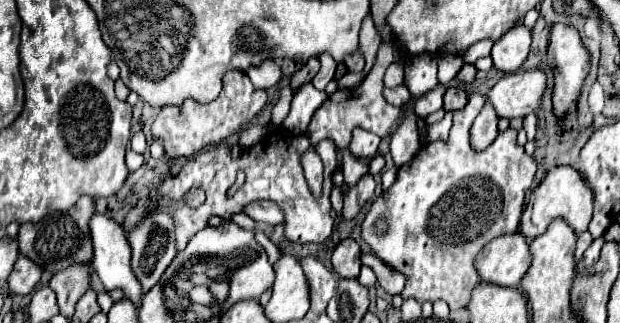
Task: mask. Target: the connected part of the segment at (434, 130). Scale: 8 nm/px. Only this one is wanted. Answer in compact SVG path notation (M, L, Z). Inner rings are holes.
M446 112L445 117L439 121L439 123L435 123L435 125L427 125L425 127L425 139L427 139L427 143L433 143L433 141L447 141L447 137L449 137L449 129L451 129L453 124L453 113Z

